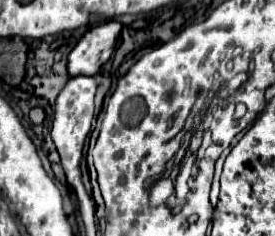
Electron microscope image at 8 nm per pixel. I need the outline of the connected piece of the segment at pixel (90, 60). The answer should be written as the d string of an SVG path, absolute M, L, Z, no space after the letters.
M116 20L90 28L68 56L68 74L94 76L112 56L120 30L122 24Z

